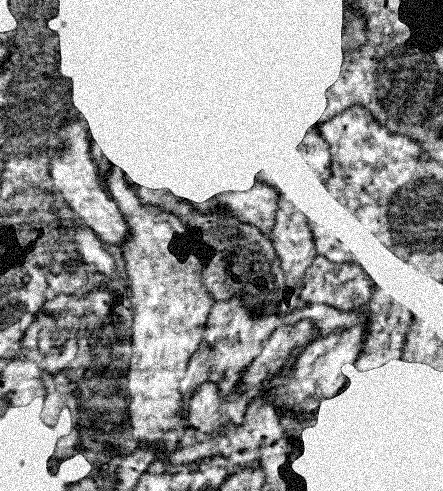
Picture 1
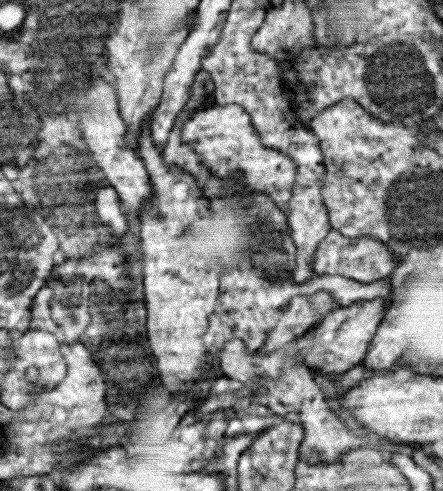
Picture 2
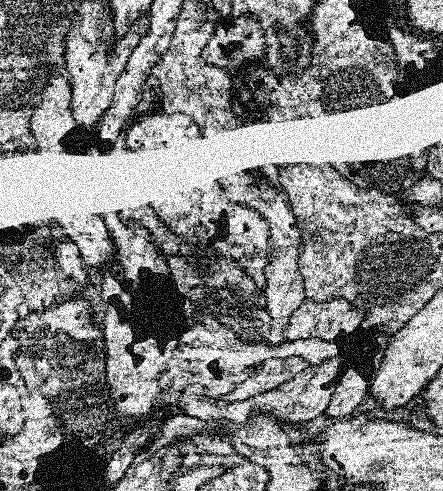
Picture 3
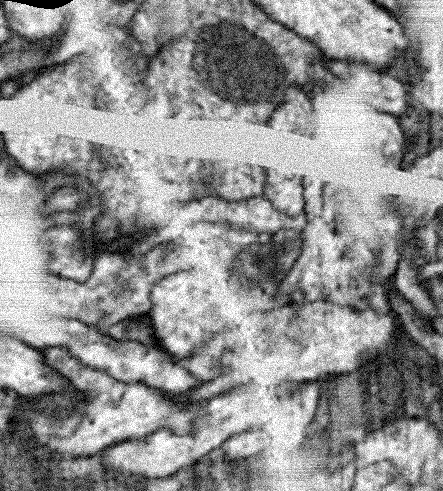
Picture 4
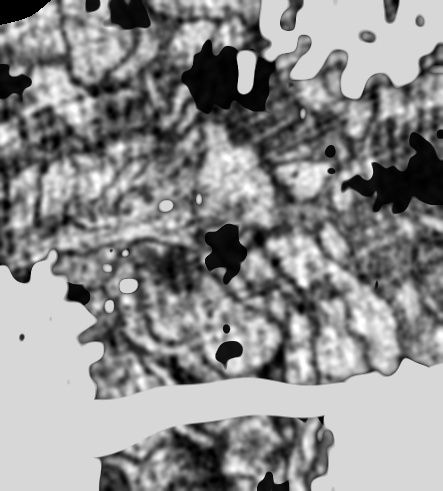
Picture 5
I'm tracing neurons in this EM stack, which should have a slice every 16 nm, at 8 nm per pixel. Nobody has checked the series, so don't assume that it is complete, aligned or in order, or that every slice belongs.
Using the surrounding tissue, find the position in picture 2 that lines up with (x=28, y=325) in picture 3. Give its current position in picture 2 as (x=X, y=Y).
(x=64, y=273)

